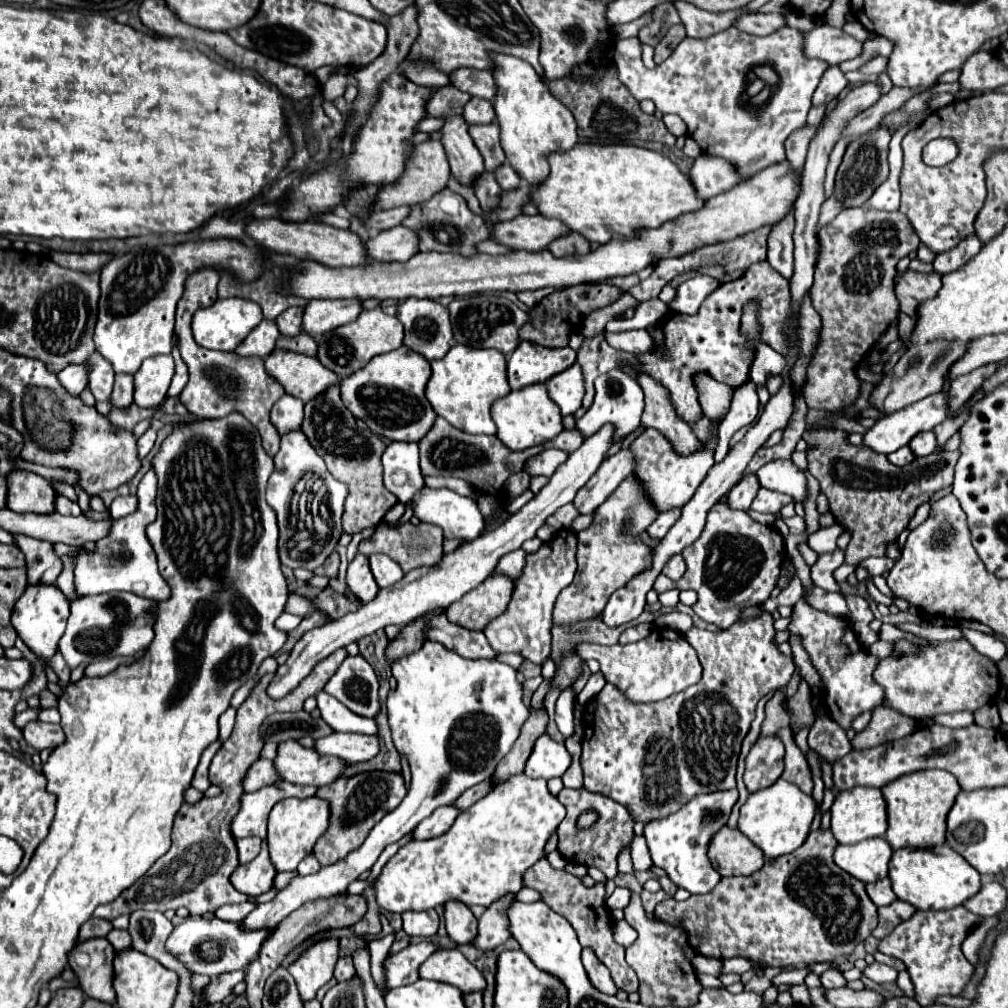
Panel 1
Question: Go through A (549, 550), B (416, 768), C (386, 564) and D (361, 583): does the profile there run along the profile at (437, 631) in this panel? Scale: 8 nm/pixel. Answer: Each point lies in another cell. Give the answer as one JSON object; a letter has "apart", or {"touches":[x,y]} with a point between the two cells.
{"A":{"touches":[489,643]},"B":{"touches":[457,652]},"C":"apart","D":"apart"}

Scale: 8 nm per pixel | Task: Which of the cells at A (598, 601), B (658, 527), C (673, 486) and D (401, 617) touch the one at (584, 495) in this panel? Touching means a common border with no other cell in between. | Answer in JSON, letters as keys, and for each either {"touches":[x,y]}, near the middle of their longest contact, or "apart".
{"A":{"touches":[611,493]},"B":"apart","C":{"touches":[633,460]},"D":{"touches":[587,480]}}

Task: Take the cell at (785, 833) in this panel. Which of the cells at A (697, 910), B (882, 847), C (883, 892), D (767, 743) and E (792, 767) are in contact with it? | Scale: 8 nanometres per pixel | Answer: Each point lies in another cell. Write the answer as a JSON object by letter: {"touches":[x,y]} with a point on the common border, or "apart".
{"A":{"touches":[792,851]},"B":"apart","C":"apart","D":{"touches":[767,786]},"E":{"touches":[796,785]}}

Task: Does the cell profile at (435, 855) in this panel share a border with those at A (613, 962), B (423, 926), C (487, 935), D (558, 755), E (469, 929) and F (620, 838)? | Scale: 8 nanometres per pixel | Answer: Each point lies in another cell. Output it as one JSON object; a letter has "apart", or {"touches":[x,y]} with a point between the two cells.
{"A":{"touches":[530,867]},"B":{"touches":[417,911]},"C":{"touches":[500,899]},"D":{"touches":[534,777]},"E":{"touches":[458,900]},"F":{"touches":[565,814]}}

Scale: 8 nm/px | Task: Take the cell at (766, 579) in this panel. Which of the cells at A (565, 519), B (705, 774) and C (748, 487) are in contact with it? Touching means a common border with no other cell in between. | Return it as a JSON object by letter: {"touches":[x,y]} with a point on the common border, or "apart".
{"A":"apart","B":{"touches":[729,626]},"C":{"touches":[735,509]}}

